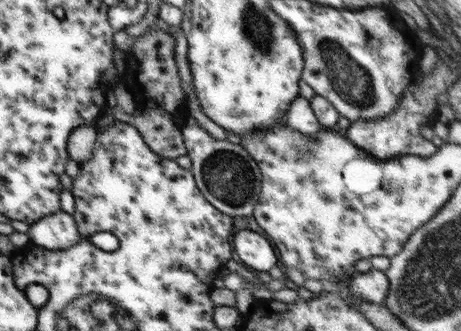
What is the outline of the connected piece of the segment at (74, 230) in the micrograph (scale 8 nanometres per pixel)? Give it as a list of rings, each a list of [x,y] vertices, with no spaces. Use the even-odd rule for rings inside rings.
[[[66,209],[43,216],[27,232],[36,249],[65,249],[81,240],[76,221]]]

